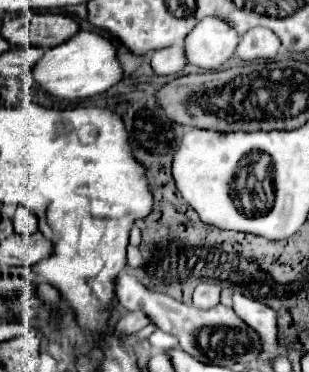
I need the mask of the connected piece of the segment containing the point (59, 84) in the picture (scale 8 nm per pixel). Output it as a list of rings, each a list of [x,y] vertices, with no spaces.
[[[80,31],[68,43],[48,49],[44,53],[44,59],[40,59],[40,65],[32,69],[32,77],[48,93],[60,99],[92,97],[108,91],[112,85],[116,85],[124,77],[124,69],[116,53],[118,53],[118,47],[114,39],[96,31]]]

